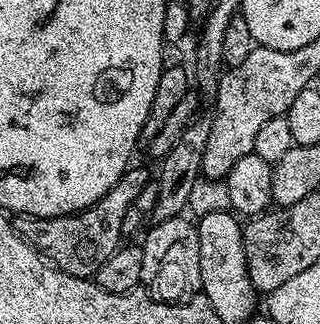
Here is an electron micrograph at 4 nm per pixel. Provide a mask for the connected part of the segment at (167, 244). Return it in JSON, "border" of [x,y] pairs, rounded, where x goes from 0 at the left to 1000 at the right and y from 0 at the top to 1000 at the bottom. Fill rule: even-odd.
{"border":[[[559,664],[472,691],[469,722],[459,725],[456,744],[441,747],[450,799],[444,880],[481,926],[522,929],[528,941],[600,926],[622,914],[631,889],[619,701],[603,679],[578,682],[575,673],[578,667]]]}

